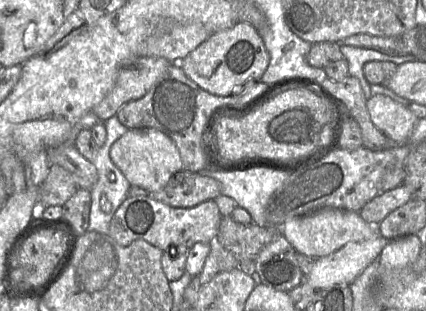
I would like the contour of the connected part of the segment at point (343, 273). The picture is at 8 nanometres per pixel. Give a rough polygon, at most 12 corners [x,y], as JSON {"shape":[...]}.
{"shape":[[381,235],[316,259],[304,280],[316,291],[350,285],[378,259]]}

